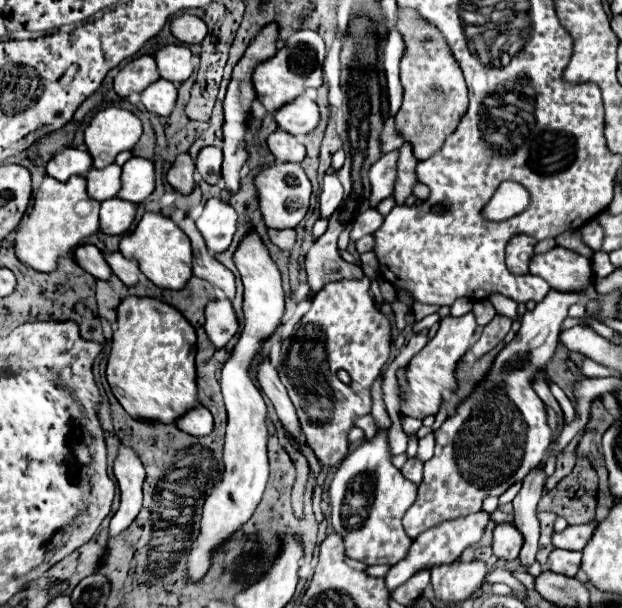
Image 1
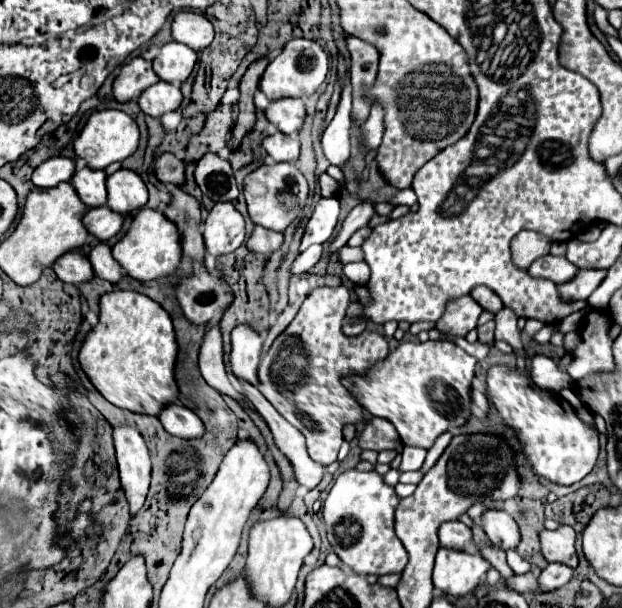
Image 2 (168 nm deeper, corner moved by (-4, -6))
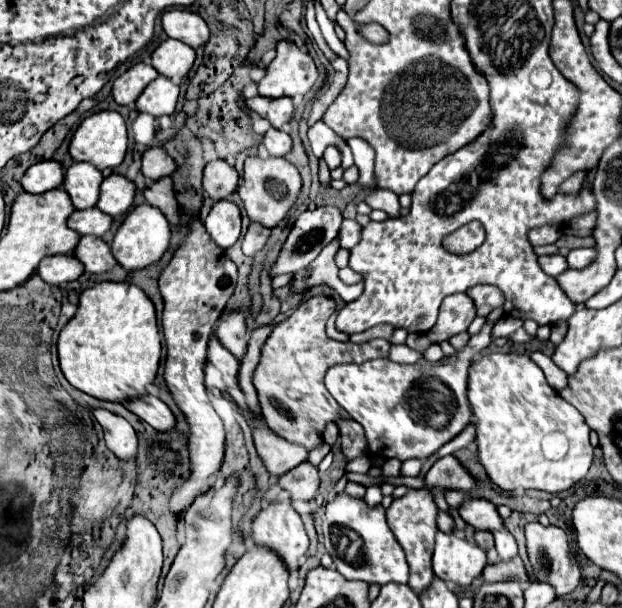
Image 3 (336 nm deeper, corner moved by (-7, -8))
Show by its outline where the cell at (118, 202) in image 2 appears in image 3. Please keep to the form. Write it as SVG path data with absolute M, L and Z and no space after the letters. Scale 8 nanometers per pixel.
M111 174L101 184L97 208L109 216L125 216L135 200L135 182L121 174Z

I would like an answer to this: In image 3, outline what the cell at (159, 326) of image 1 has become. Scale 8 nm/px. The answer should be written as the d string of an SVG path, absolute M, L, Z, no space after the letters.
M103 282L93 288L87 288L79 296L79 310L75 318L59 332L57 340L59 364L65 378L99 400L109 402L125 402L147 396L147 386L155 382L159 362L161 362L161 332L157 324L157 312L153 302L133 284L125 282Z

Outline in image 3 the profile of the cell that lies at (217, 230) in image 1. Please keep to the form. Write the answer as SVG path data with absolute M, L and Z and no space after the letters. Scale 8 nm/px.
M231 200L215 202L209 216L205 218L205 230L209 232L211 240L227 250L231 248L241 236L241 212Z

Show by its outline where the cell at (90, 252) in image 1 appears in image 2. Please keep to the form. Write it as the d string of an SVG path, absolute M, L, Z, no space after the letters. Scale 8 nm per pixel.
M80 252L62 254L62 258L58 262L54 262L52 268L54 268L56 276L66 284L82 284L82 282L90 282L94 278L88 258Z

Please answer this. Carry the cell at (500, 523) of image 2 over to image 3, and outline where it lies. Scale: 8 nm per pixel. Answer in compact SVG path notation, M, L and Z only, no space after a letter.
M471 500L459 508L461 518L477 530L503 530L505 524L497 512L497 508L489 500Z

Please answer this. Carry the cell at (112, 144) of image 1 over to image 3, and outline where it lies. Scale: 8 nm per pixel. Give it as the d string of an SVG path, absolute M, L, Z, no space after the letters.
M103 110L103 112L91 114L89 118L85 118L81 122L77 132L73 134L69 154L73 156L73 160L89 162L99 170L117 168L127 154L127 142L129 142L129 138L127 138L127 126L125 126L123 116L113 110Z

